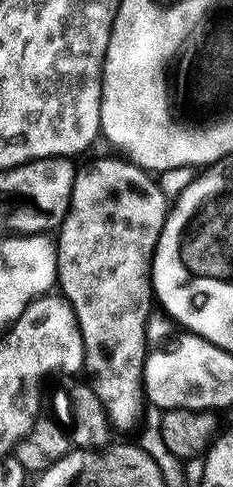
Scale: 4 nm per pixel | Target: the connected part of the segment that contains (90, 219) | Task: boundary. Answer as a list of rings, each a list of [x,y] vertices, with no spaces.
[[[115,157],[100,158],[77,169],[68,211],[59,223],[60,235],[55,235],[54,241],[58,290],[72,305],[84,341],[83,373],[89,374],[92,391],[98,396],[108,425],[120,432],[134,429],[146,407],[144,359],[150,349],[148,317],[152,314],[152,306],[154,308],[152,258],[168,218],[170,198],[164,195],[163,188],[152,179],[155,177],[149,171],[131,160]]]

